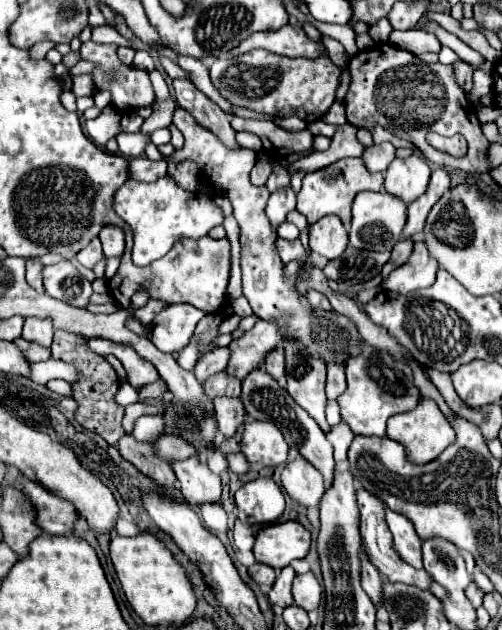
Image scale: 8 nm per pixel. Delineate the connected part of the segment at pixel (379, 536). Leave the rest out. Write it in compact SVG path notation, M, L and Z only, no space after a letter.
M358 488L358 508L360 508L360 534L364 542L364 550L370 558L370 562L380 570L386 582L404 582L404 584L414 584L422 590L428 590L430 586L430 574L426 570L416 570L410 564L406 564L398 552L392 546L392 534L384 522L384 504L376 496L368 494L364 488Z

